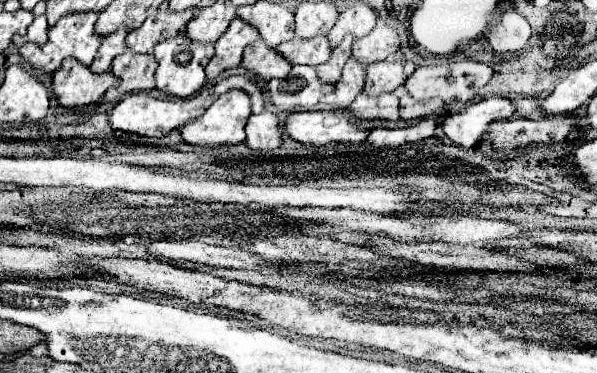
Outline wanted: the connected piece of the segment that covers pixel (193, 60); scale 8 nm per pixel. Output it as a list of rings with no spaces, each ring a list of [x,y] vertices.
[[[179,34],[171,40],[159,42],[153,52],[157,60],[157,72],[155,72],[155,88],[163,96],[177,96],[177,98],[189,98],[197,94],[199,88],[205,86],[205,66],[209,64],[213,56],[213,44],[195,44],[187,40],[185,34]]]

